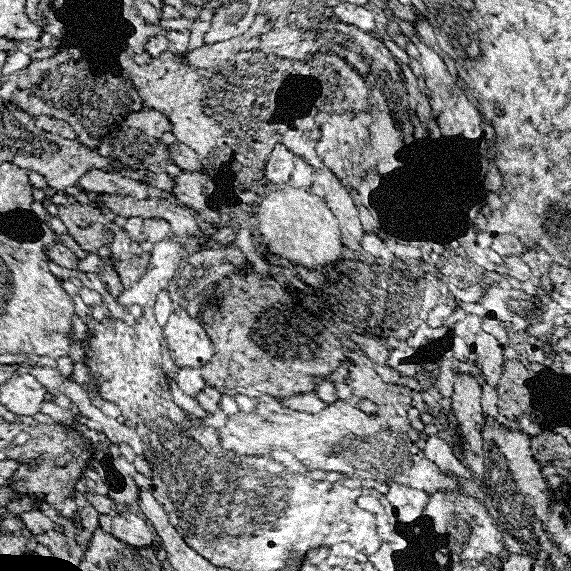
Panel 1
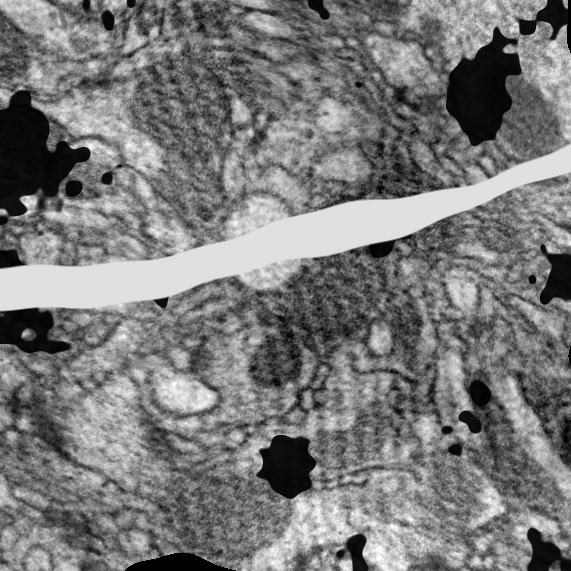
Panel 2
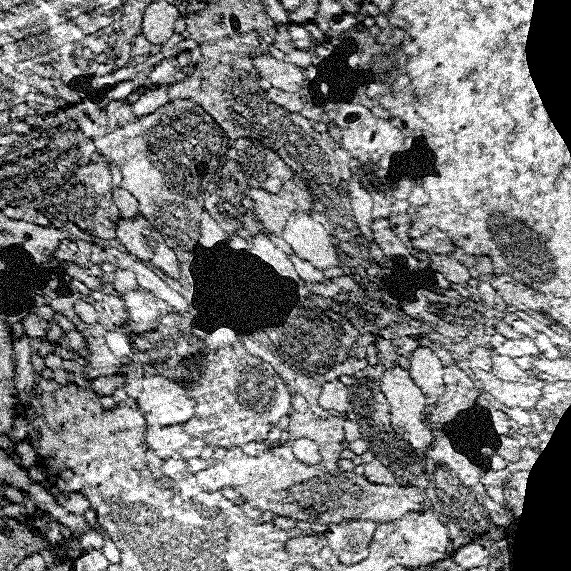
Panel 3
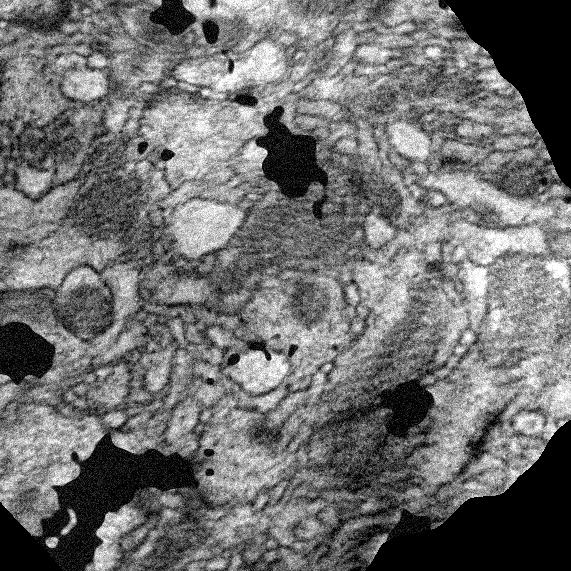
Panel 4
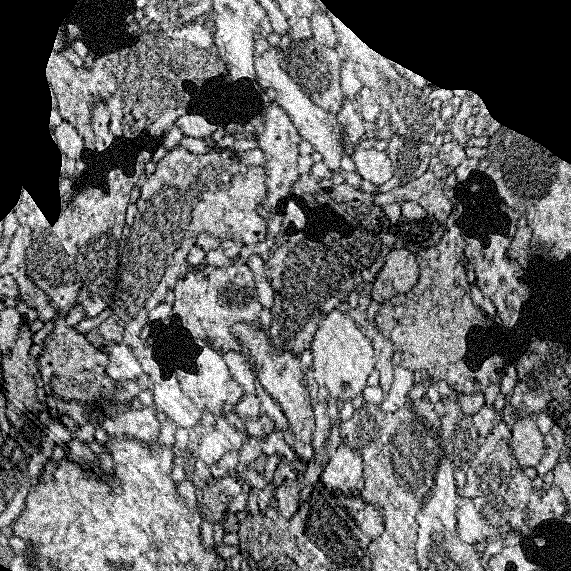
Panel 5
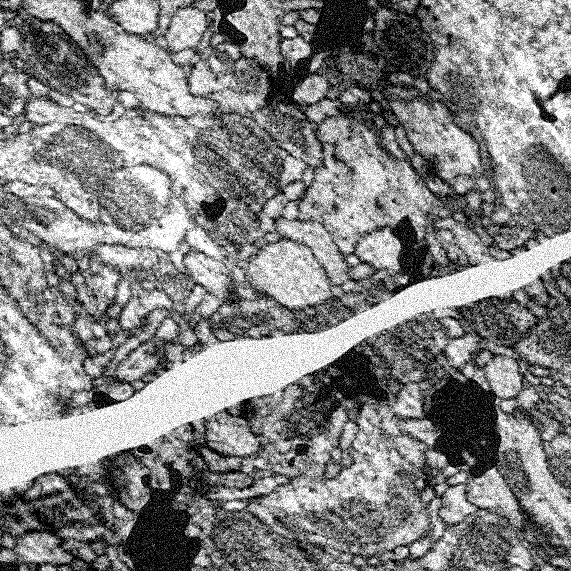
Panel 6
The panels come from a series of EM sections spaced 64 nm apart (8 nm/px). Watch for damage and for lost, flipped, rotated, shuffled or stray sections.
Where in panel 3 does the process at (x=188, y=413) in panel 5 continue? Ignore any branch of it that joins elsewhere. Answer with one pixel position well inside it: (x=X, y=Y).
(x=173, y=438)

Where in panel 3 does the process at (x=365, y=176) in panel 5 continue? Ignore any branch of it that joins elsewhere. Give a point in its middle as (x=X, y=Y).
(x=426, y=369)

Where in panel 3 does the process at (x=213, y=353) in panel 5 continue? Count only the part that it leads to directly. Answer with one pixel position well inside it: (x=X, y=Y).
(x=162, y=402)

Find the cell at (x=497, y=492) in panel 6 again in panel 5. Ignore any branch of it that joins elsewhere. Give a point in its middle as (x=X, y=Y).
(x=239, y=11)

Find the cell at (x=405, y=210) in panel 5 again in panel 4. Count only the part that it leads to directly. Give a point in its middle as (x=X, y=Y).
(x=325, y=108)

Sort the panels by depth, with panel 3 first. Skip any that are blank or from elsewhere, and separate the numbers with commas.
3, 1, 2, 6, 4, 5

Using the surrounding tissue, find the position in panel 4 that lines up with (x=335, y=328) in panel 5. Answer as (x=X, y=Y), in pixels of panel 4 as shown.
(x=223, y=221)

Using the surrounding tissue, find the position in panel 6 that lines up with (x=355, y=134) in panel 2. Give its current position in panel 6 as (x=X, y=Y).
(x=393, y=207)

